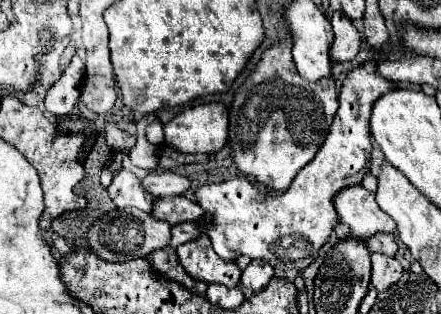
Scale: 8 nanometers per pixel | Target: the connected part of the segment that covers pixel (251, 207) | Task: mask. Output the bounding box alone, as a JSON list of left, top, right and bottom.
[195,57,397,271]

